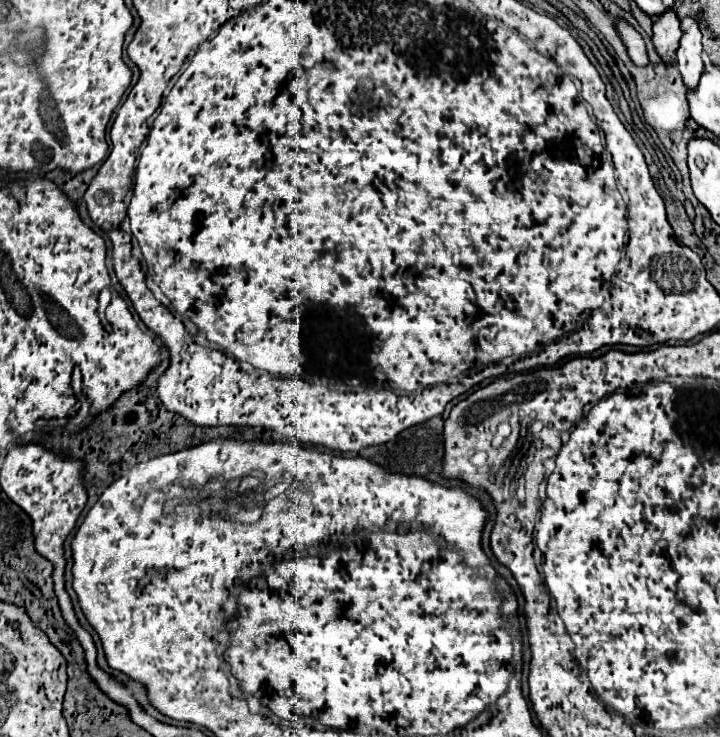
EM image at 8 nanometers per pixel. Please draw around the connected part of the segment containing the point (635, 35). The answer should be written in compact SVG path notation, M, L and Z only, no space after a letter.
M623 20L617 22L617 30L619 30L619 34L621 34L621 38L623 38L625 46L627 46L627 52L629 52L629 56L631 56L631 60L633 60L637 66L649 64L649 58L647 58L647 52L645 52L645 42L643 42L643 38L639 36L639 32L633 30L633 28L631 28L627 22L623 22Z

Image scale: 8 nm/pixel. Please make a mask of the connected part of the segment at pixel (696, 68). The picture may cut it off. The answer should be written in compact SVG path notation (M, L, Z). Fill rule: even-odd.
M693 24L681 38L681 46L677 50L677 68L683 76L683 84L689 92L697 88L697 80L703 72L703 58L701 58L701 32L699 26Z

